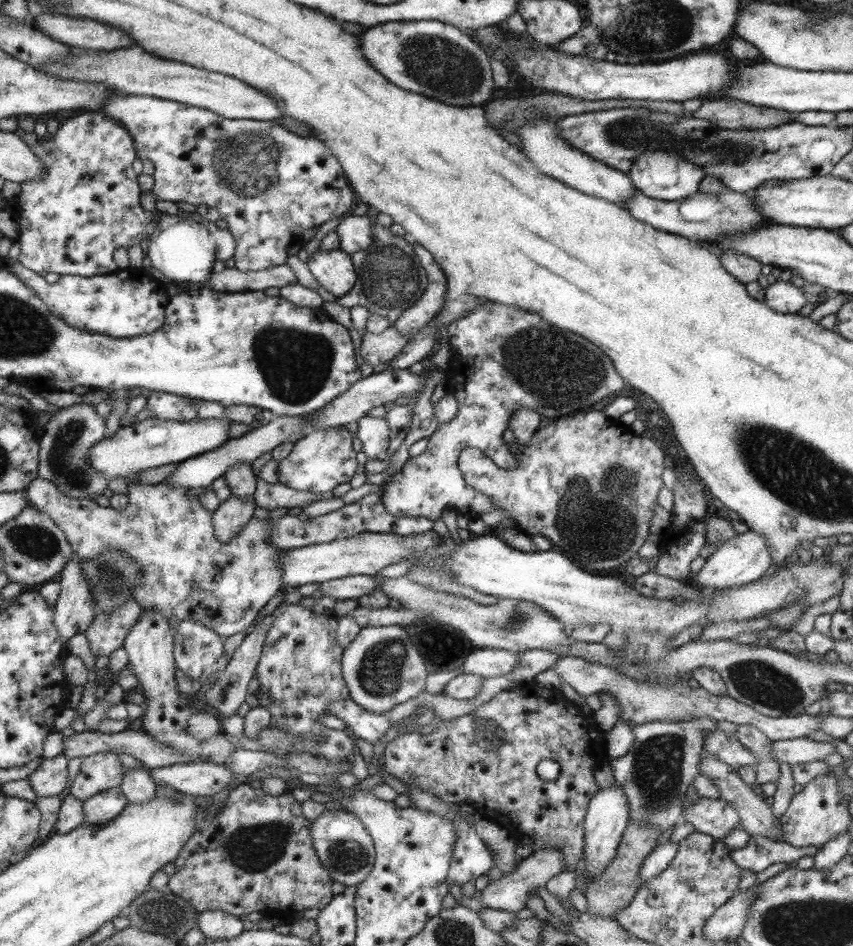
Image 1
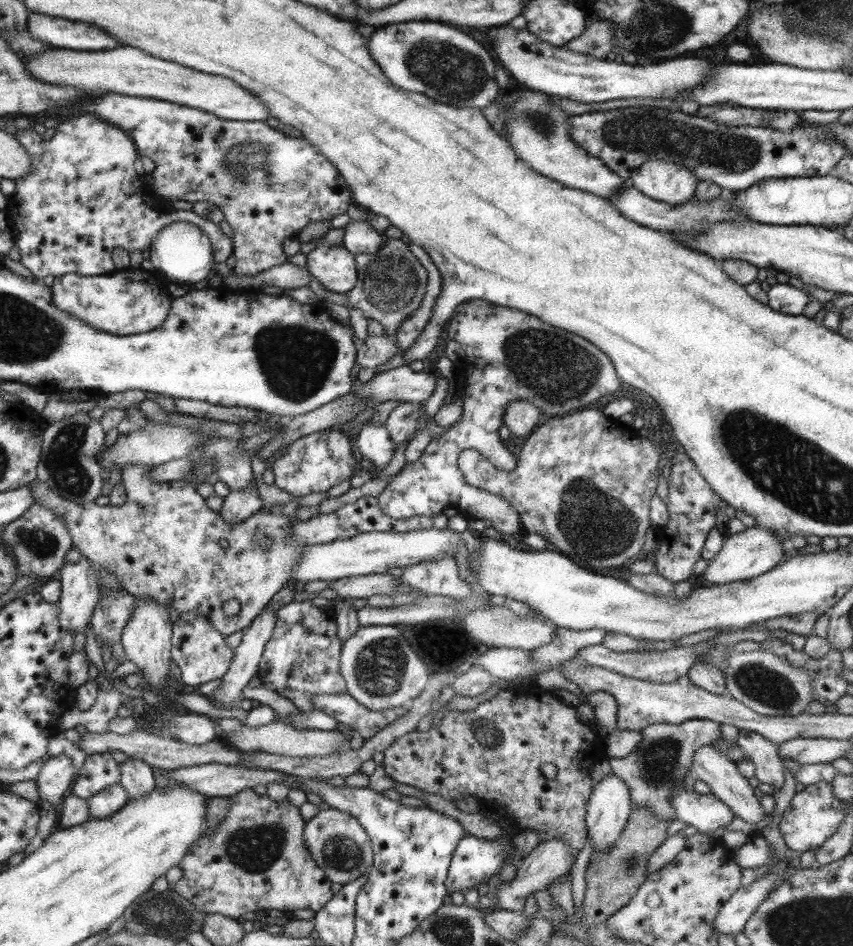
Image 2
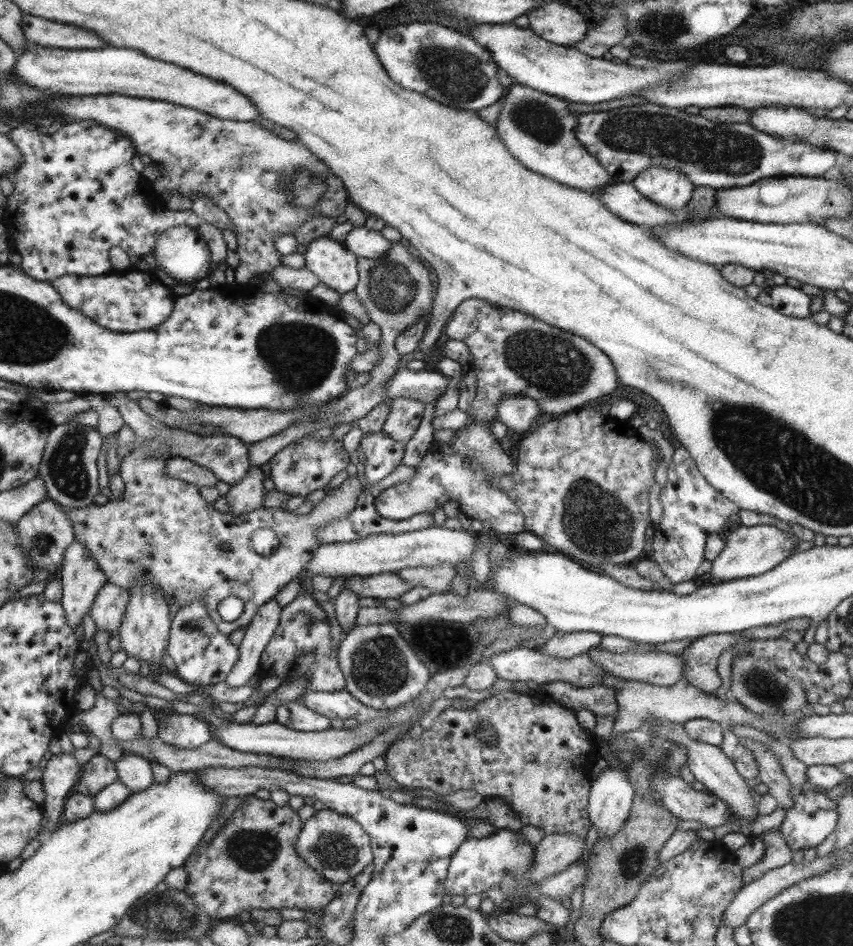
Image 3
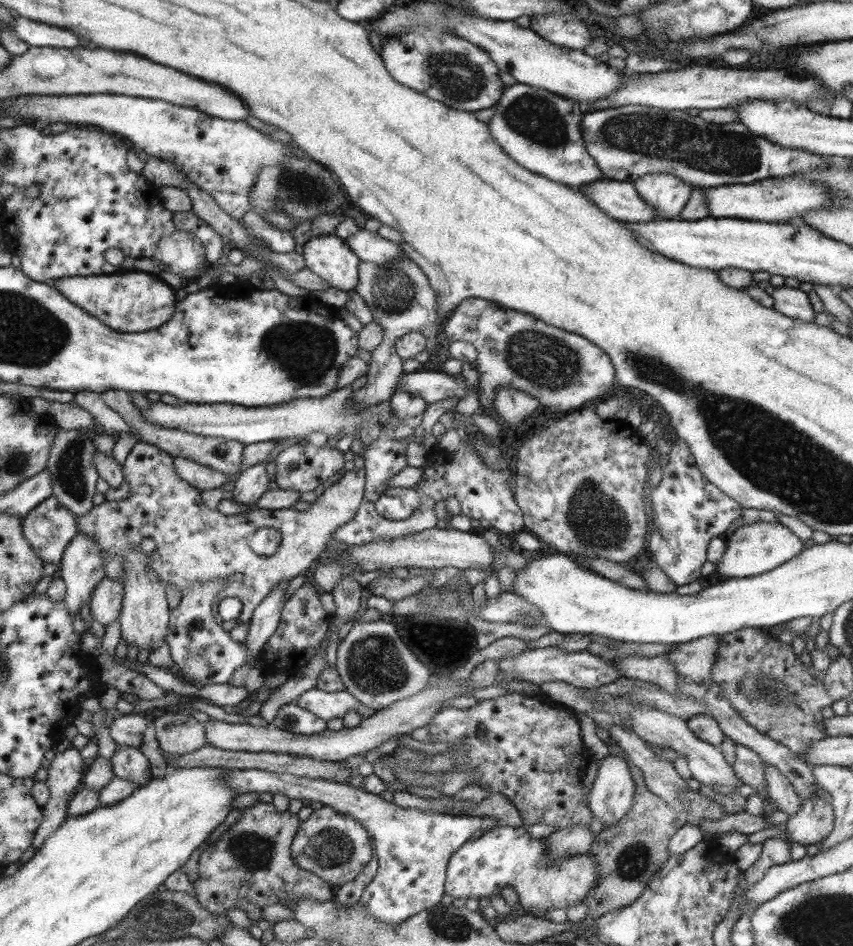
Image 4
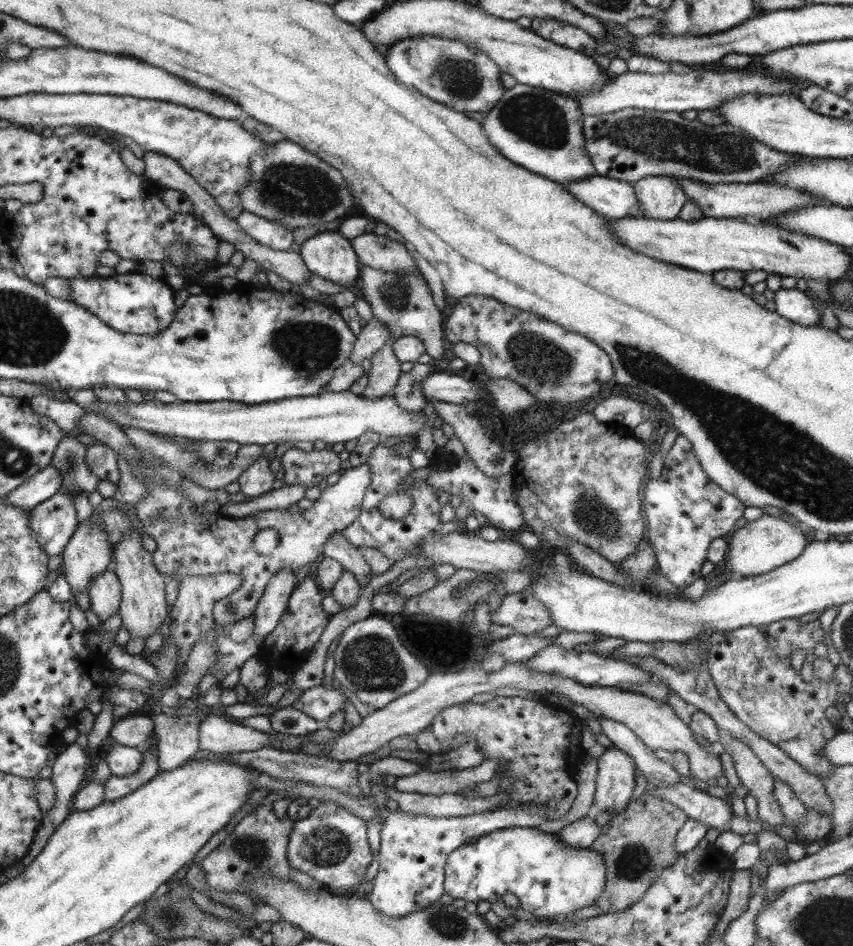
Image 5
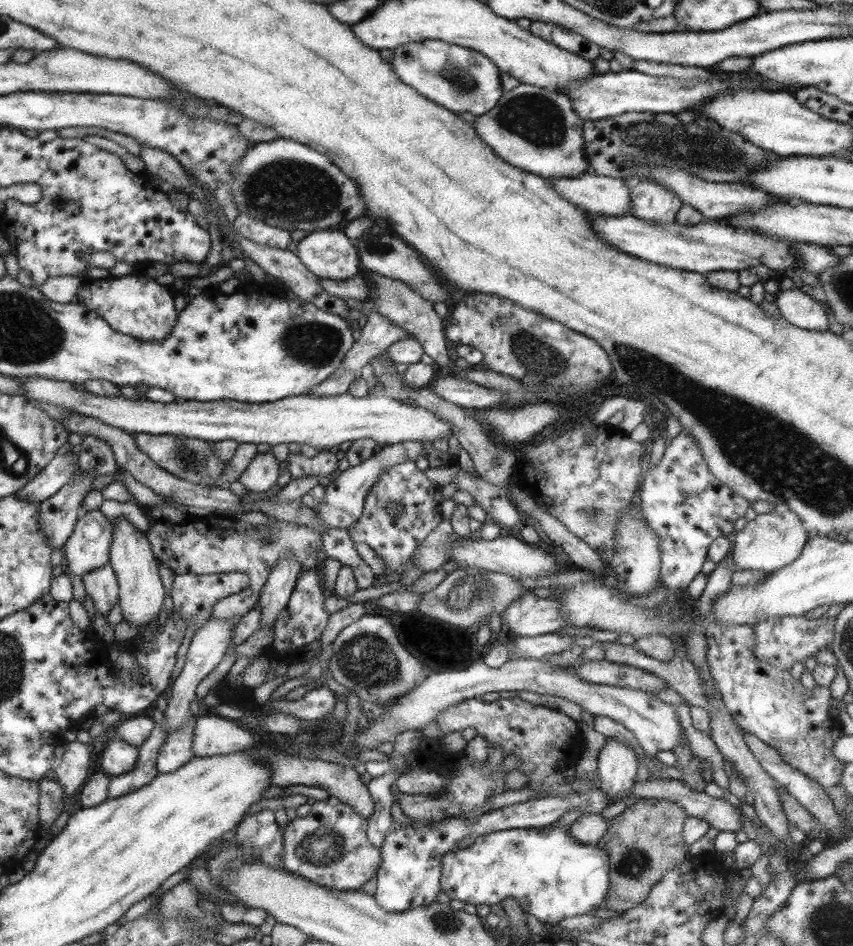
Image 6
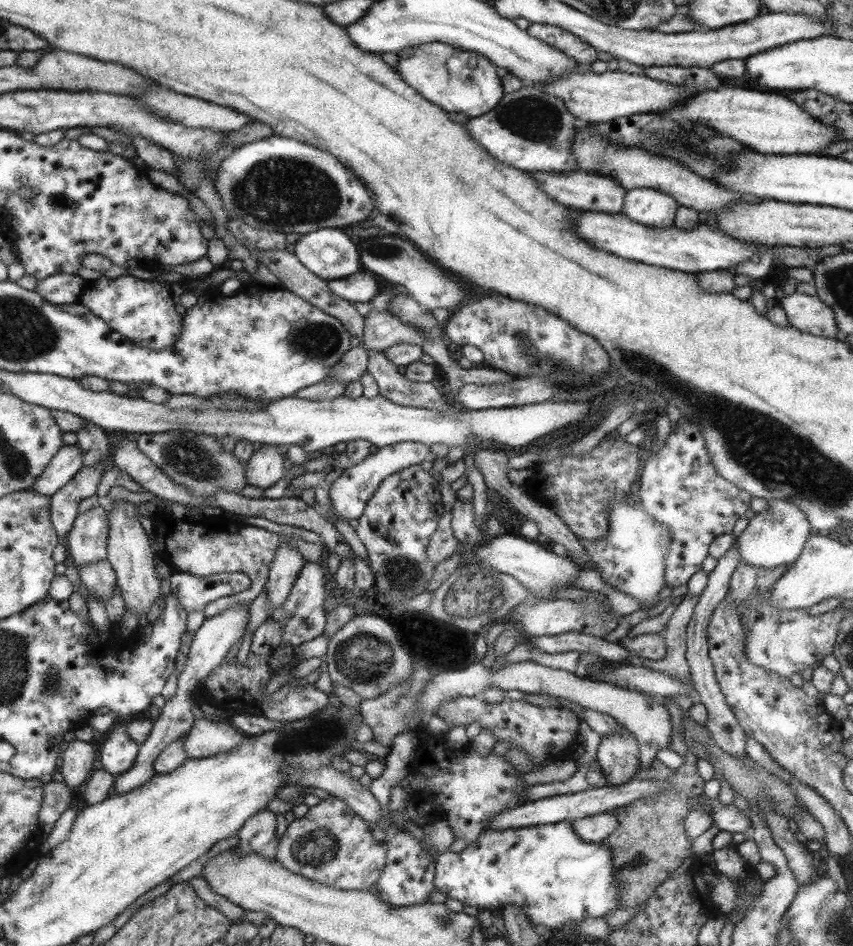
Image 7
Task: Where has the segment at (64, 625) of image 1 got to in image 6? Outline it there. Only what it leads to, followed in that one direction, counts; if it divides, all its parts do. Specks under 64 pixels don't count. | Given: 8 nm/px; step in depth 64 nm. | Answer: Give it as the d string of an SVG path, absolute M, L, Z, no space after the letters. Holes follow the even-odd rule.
M91 510L91 512L81 514L77 520L77 526L73 530L73 536L61 548L61 552L65 556L65 560L63 560L65 572L73 574L75 578L81 578L81 582L83 582L85 574L109 564L109 550L111 548L113 548L113 526L111 526L111 522L99 510Z

